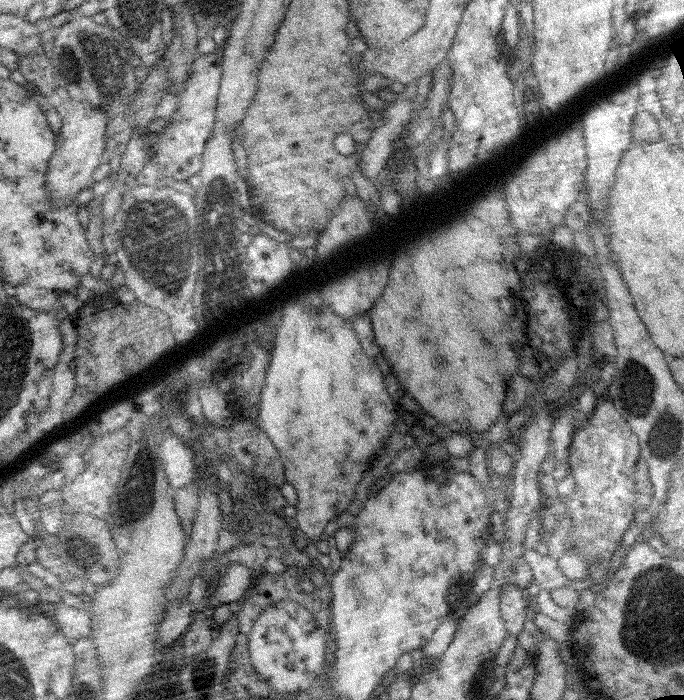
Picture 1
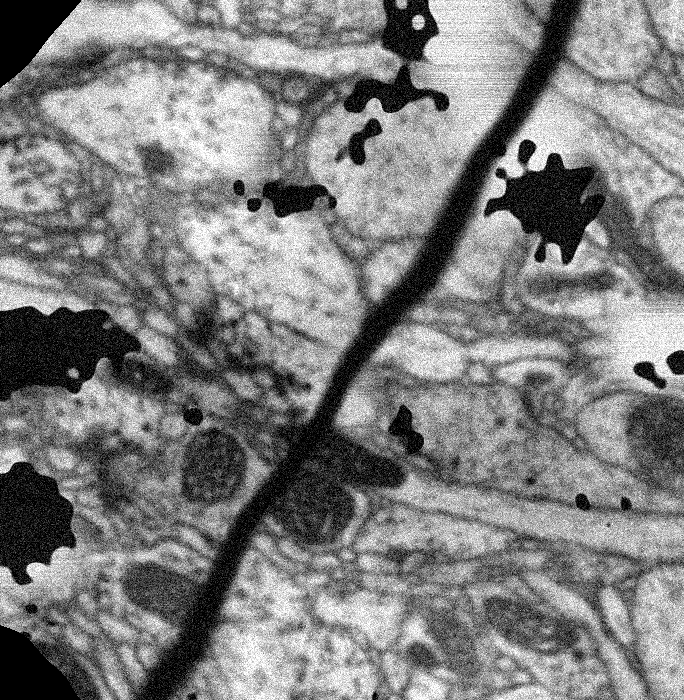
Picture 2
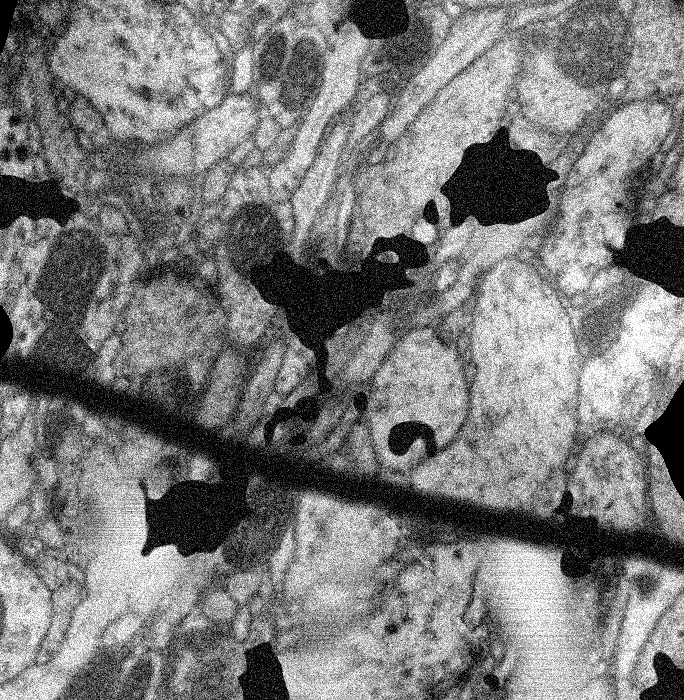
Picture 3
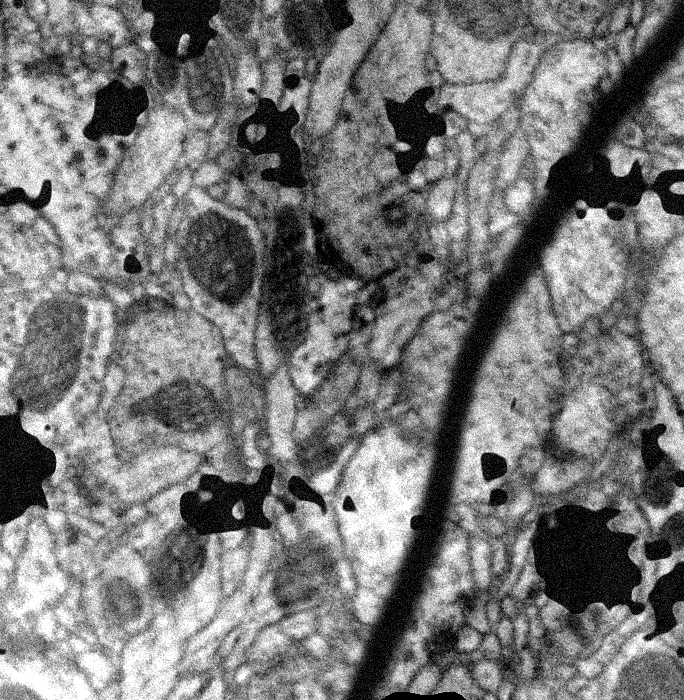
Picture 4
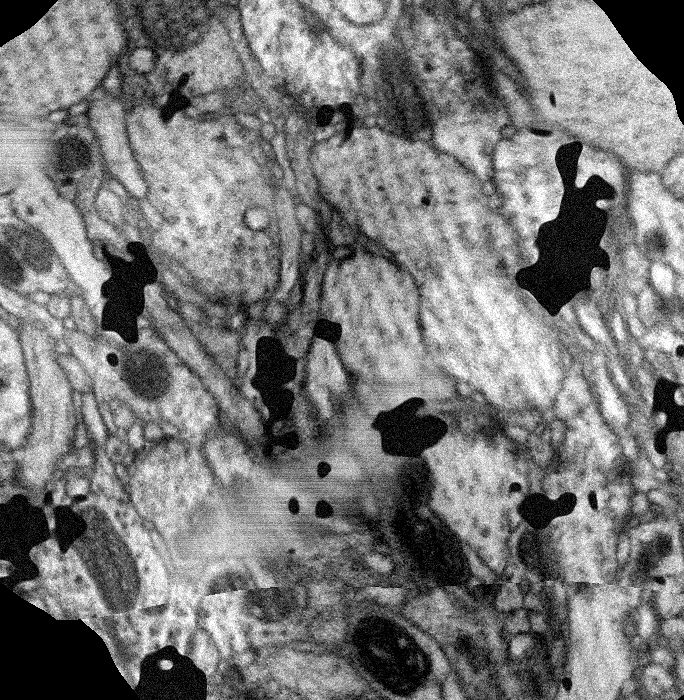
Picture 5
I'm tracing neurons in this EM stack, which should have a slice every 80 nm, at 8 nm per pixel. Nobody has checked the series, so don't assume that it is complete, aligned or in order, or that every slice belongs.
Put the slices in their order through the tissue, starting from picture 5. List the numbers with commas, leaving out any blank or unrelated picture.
5, 3, 4, 1, 2

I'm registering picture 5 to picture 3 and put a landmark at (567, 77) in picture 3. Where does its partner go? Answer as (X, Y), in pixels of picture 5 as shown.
(190, 51)

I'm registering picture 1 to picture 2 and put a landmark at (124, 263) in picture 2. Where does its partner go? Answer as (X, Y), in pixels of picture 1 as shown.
(243, 524)

